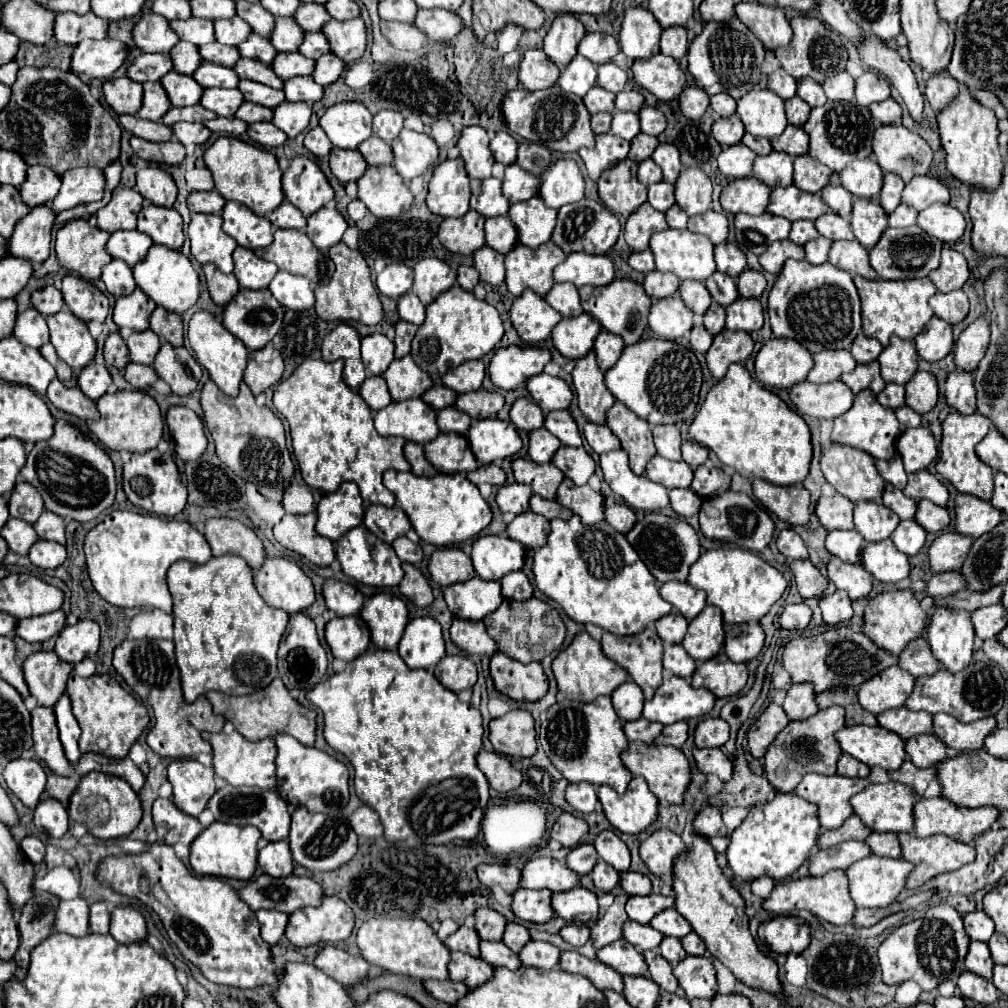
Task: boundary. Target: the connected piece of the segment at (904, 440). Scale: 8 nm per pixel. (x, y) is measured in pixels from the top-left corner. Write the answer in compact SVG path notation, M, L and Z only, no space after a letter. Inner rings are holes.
M910 428L898 438L898 454L904 460L908 474L928 468L928 464L938 456L938 446L928 428Z

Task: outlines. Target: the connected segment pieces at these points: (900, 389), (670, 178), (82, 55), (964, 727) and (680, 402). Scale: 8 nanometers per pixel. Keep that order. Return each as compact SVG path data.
M886 384L886 388L878 394L878 402L886 408L892 408L892 410L904 406L904 386Z
M660 144L656 148L656 152L652 154L652 160L662 168L664 172L664 180L666 182L676 182L678 180L678 174L680 174L680 154L678 154L678 148L674 144Z
M104 38L104 40L82 40L74 54L72 54L72 68L76 74L88 74L90 78L110 78L126 60L128 56L128 46L120 40Z
M936 714L934 716L934 734L946 742L948 748L956 752L964 750L980 750L984 746L986 736L996 730L996 718L988 716L970 724L964 724L960 720L954 720L948 714Z
M650 338L626 346L614 368L606 372L604 382L616 400L624 402L650 426L678 424L694 418L702 386L702 368L690 348L672 340Z

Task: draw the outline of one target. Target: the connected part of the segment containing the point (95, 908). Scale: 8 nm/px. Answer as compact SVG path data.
M96 902L90 906L90 932L108 934L110 926L110 910L104 902Z

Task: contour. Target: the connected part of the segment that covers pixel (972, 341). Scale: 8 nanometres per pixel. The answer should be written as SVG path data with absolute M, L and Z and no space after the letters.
M980 316L956 340L956 346L954 346L956 366L972 372L986 352L988 340L990 340L990 326L986 316Z

